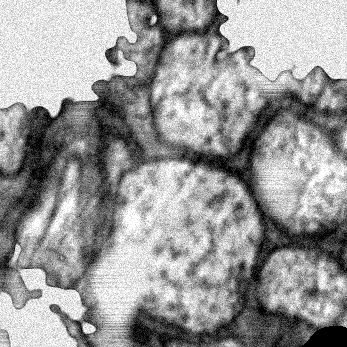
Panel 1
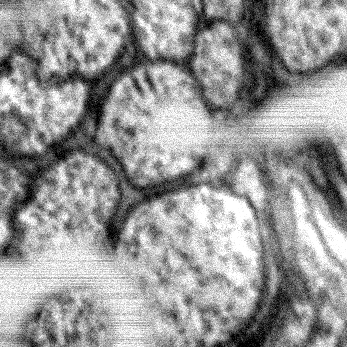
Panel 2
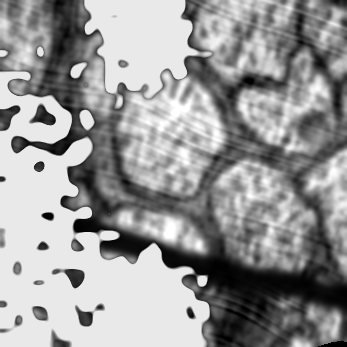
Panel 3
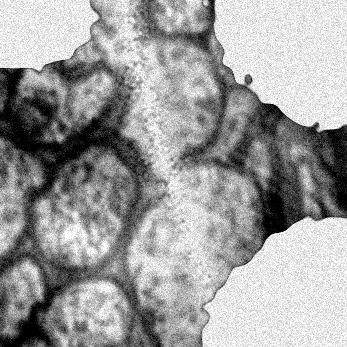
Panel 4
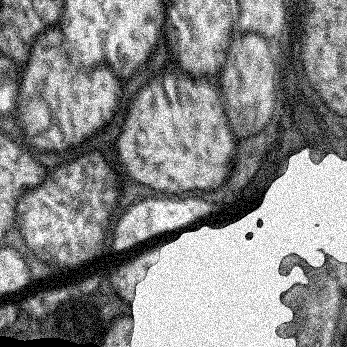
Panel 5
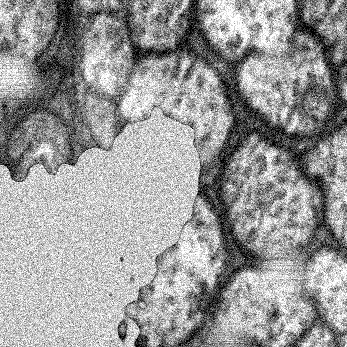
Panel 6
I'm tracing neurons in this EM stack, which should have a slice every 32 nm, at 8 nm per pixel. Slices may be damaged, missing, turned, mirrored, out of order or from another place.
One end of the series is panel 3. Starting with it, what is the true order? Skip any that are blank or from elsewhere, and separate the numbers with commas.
3, 2, 4, 1, 6, 5

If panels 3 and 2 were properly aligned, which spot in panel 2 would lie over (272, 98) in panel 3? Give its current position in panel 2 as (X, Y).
(51, 95)

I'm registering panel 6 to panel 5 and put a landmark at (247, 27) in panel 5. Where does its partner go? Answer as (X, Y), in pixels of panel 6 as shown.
(111, 7)

